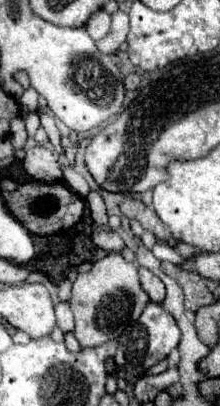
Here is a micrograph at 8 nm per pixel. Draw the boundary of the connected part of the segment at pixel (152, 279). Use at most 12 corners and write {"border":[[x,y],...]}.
{"border":[[139,269],[141,287],[155,303],[165,299],[163,281]]}

